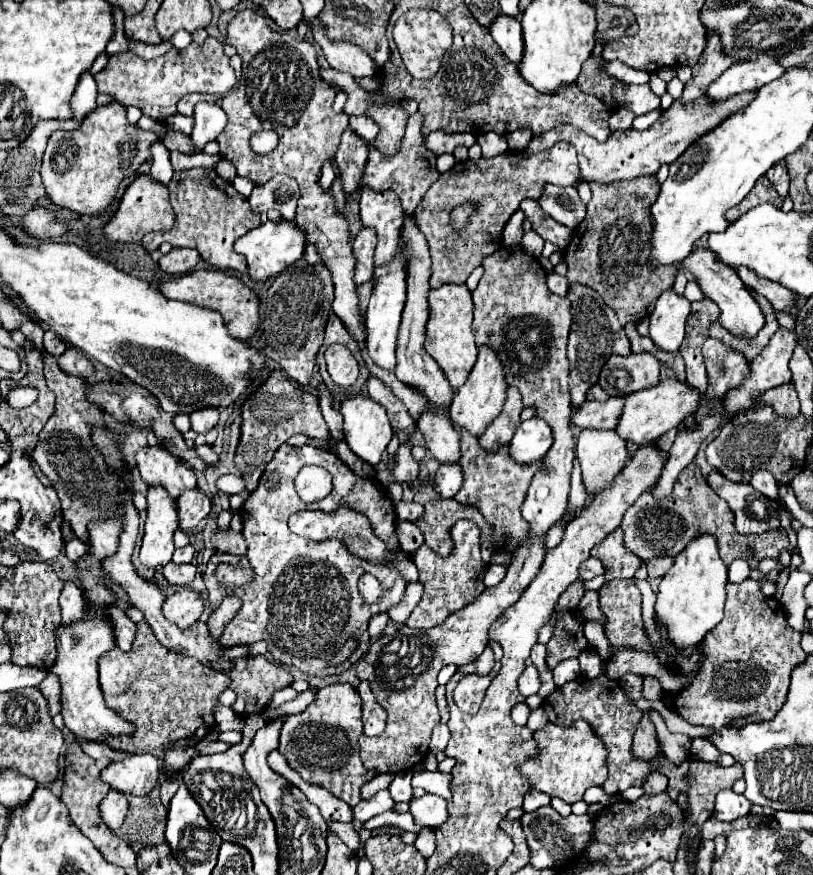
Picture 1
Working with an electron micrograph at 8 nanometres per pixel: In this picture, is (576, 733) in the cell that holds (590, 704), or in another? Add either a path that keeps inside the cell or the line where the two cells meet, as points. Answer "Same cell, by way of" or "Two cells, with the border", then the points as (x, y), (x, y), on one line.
Two cells, with the border (549, 722), (554, 722), (561, 726), (570, 726), (574, 721), (584, 720), (592, 726), (596, 735), (602, 739), (608, 748), (608, 776), (602, 786)

